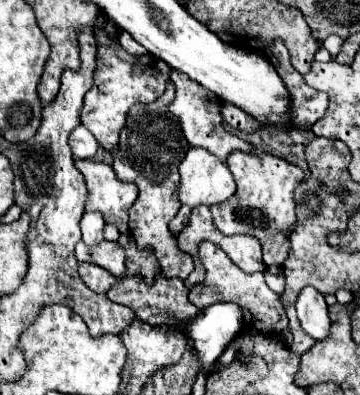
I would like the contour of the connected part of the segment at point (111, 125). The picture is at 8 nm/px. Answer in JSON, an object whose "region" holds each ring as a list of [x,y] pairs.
{"region":[[[99,30],[95,38],[97,38],[97,68],[93,74],[93,86],[85,94],[81,124],[93,132],[93,136],[105,150],[113,150],[119,142],[121,130],[125,128],[129,108],[133,104],[155,102],[165,92],[171,68],[163,60],[159,60],[159,68],[157,68],[157,58],[151,54],[143,54],[143,56],[129,54],[119,42],[115,42],[103,30]]]}

